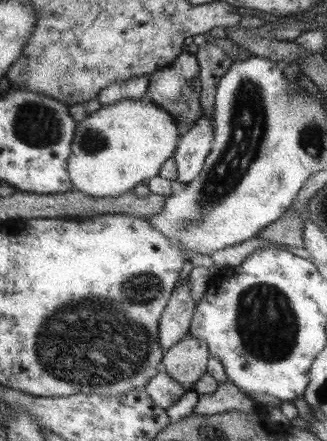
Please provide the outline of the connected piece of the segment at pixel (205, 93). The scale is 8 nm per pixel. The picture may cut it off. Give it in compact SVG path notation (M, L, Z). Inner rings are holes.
M208 40L198 47L195 56L200 70L202 113L213 121L216 87L233 60L222 48Z

